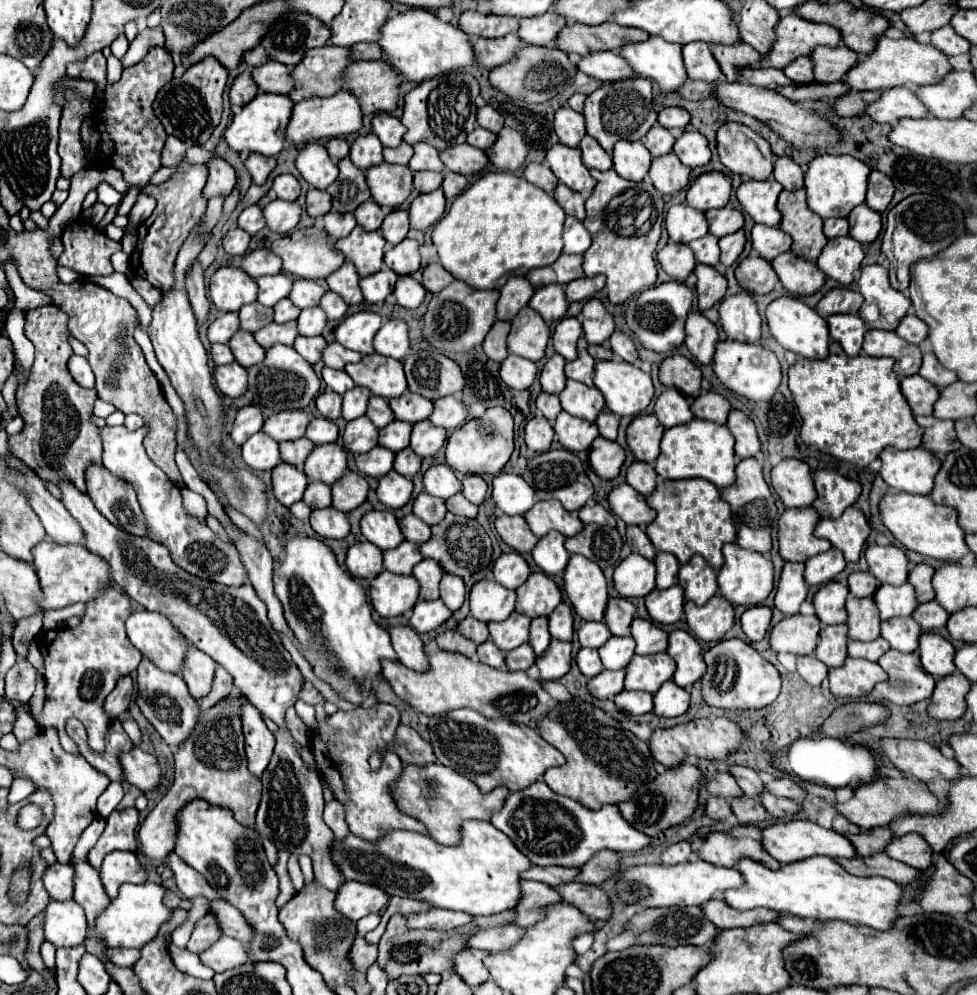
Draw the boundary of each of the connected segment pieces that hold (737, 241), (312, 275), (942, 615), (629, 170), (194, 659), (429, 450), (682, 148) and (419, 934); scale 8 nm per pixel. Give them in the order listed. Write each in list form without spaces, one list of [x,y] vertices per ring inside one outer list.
[[[737,231],[737,233],[731,233],[731,235],[725,235],[719,239],[719,249],[721,249],[721,263],[725,267],[733,265],[737,261],[737,257],[741,255],[745,247],[745,233],[743,231]]]
[[[319,227],[295,229],[295,231],[287,233],[285,237],[273,241],[271,251],[283,259],[283,267],[281,267],[283,273],[289,273],[289,275],[295,275],[301,279],[325,279],[333,271],[337,271],[337,267],[341,267],[345,261],[345,257],[333,247],[327,233]]]
[[[929,601],[929,603],[917,605],[917,609],[913,611],[913,619],[919,623],[923,631],[933,631],[947,623],[949,613],[937,601]]]
[[[617,141],[613,151],[613,169],[629,179],[629,181],[641,181],[651,165],[651,153],[645,149],[645,145],[639,141]]]
[[[195,647],[189,649],[189,653],[185,657],[183,679],[185,679],[193,699],[201,699],[211,691],[215,667],[217,667],[217,663],[209,655],[205,655],[203,651],[199,651]]]
[[[419,421],[419,423],[413,425],[409,447],[419,457],[431,457],[443,447],[445,439],[447,439],[445,429],[431,425],[431,421]]]
[[[683,131],[683,135],[673,145],[673,151],[687,167],[703,167],[711,159],[707,139],[697,131]]]
[[[505,911],[493,917],[475,917],[473,923],[461,927],[461,929],[451,929],[451,931],[435,931],[435,929],[409,929],[407,927],[407,917],[397,913],[389,919],[387,929],[379,941],[379,957],[377,963],[389,973],[389,979],[397,979],[399,975],[423,975],[423,973],[445,973],[453,969],[453,957],[467,949],[467,941],[473,933],[479,929],[489,929],[489,927],[501,927],[501,925],[511,925],[515,913]]]

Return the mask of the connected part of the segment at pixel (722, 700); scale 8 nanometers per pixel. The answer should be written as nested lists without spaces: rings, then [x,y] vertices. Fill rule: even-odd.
[[[723,639],[715,647],[703,653],[707,665],[701,677],[701,695],[707,705],[719,709],[763,709],[773,703],[781,689],[779,671],[765,661],[749,643],[743,639]]]

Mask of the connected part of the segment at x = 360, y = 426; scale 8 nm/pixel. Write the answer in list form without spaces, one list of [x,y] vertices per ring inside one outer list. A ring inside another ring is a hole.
[[[357,417],[351,423],[347,423],[343,433],[343,447],[355,455],[365,453],[377,445],[379,431],[373,427],[373,423],[367,417]]]

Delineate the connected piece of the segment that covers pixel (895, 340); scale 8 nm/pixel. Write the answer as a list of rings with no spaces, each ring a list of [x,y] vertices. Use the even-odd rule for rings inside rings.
[[[871,329],[865,333],[865,343],[863,343],[863,353],[867,355],[887,355],[895,359],[895,373],[899,377],[905,375],[915,375],[921,367],[921,351],[917,345],[907,343],[905,339],[901,339],[895,331],[879,331],[879,329]],[[909,355],[913,359],[913,365],[909,369],[901,369],[899,361]]]

